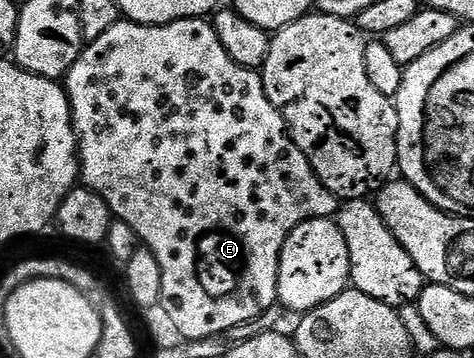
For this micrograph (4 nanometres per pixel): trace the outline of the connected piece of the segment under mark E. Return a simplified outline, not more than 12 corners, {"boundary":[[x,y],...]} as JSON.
{"boundary":[[211,21],[68,69],[80,178],[184,340],[278,302],[332,218]]}

